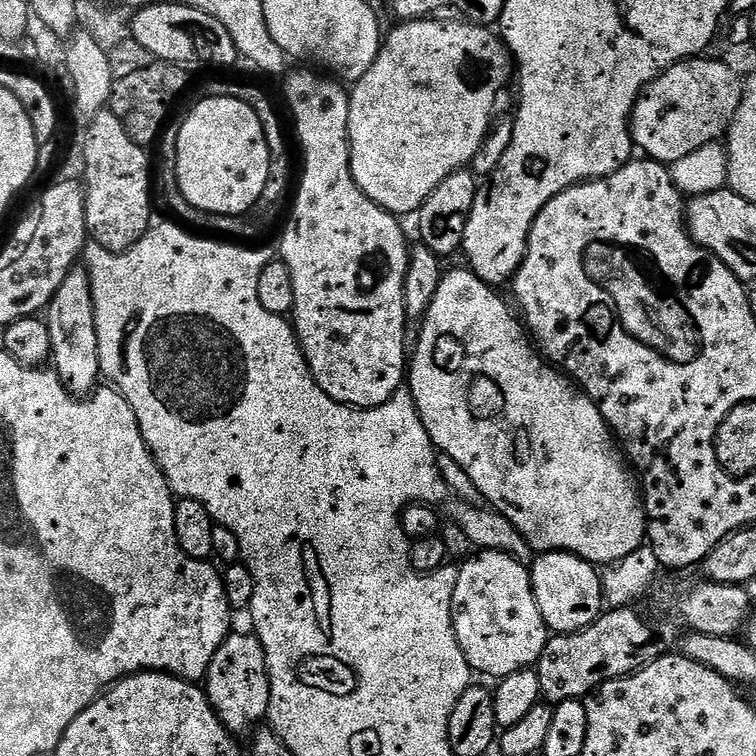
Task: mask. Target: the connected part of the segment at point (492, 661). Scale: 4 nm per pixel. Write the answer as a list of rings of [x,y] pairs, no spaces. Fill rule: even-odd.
[[[480,550],[475,554],[477,556],[472,556],[465,564],[459,565],[458,586],[454,586],[452,621],[458,646],[462,646],[462,654],[469,668],[479,675],[481,672],[484,676],[503,678],[516,671],[531,669],[550,638],[550,629],[545,624],[538,610],[538,602],[534,598],[532,573],[504,550]]]

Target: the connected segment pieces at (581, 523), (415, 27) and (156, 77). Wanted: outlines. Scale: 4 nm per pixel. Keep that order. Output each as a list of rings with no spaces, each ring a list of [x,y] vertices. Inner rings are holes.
[[[471,270],[463,271],[445,271],[441,275],[438,294],[434,294],[434,302],[430,302],[428,313],[419,325],[421,328],[420,337],[416,340],[416,353],[413,356],[411,353],[410,363],[406,368],[406,391],[412,396],[414,406],[422,418],[422,426],[426,426],[426,434],[430,434],[435,448],[443,455],[445,452],[468,475],[469,482],[500,511],[497,513],[515,526],[523,543],[525,540],[530,547],[536,548],[537,553],[572,552],[597,566],[618,563],[638,550],[646,540],[646,513],[642,503],[642,492],[638,487],[637,477],[626,463],[625,453],[618,447],[614,433],[604,421],[604,415],[600,413],[596,403],[561,369],[553,366],[541,355],[537,345],[530,339],[525,325],[518,319],[517,313],[512,313],[507,302],[496,293],[499,291],[493,285],[477,278]]]
[[[429,18],[427,20],[409,20],[395,25],[392,33],[383,37],[378,58],[362,78],[351,85],[348,97],[348,158],[354,182],[378,206],[397,218],[405,218],[411,214],[419,213],[420,207],[434,194],[440,183],[451,172],[459,172],[465,166],[471,165],[480,155],[488,137],[488,127],[492,124],[492,111],[496,108],[496,92],[504,88],[504,83],[510,76],[510,57],[505,49],[504,41],[491,27],[482,24],[465,22],[460,18]],[[492,68],[492,84],[488,81],[487,72]]]
[[[148,62],[145,68],[136,68],[125,76],[117,75],[112,81],[110,111],[122,122],[126,134],[141,146],[155,145],[165,123],[164,115],[172,108],[172,103],[188,88],[187,67],[163,62]]]

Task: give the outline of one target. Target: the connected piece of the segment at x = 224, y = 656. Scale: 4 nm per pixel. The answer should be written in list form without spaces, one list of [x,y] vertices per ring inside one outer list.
[[[236,630],[226,637],[218,654],[214,654],[214,662],[208,667],[206,691],[220,721],[233,734],[255,729],[267,717],[270,706],[268,663],[262,642],[255,634],[248,633],[247,636]]]

